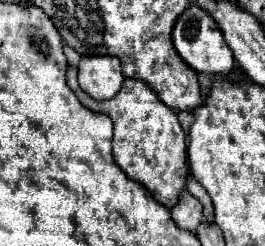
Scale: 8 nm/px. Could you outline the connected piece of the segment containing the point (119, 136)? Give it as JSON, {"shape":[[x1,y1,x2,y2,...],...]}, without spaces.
{"shape":[[68,68,68,86,78,96,78,100,94,110,104,112,114,122,114,140,112,154,116,164,124,170,124,174,142,186,146,186,152,196,166,206,168,210,176,206,180,194,186,190,188,166,186,166,186,134,178,122,178,116,172,108,168,108,142,80,126,78,120,92,110,100,94,100,90,98,76,80,76,68]]}

